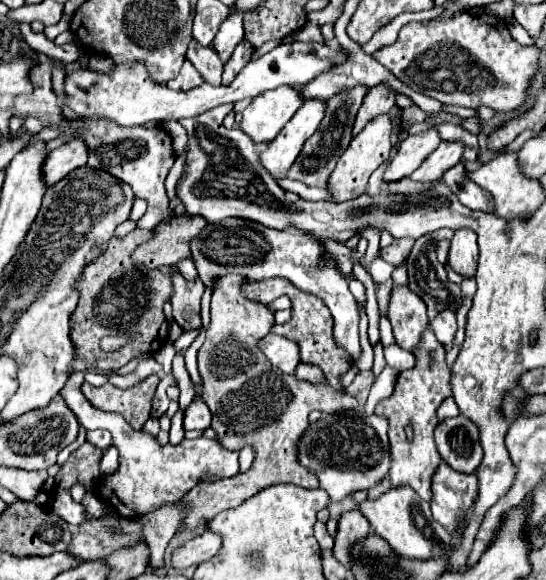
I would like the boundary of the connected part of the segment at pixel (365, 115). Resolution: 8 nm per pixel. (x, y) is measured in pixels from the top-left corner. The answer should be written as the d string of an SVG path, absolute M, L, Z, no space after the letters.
M378 85L378 87L372 87L368 89L366 97L364 97L364 103L356 115L356 121L354 121L354 135L358 135L366 123L370 123L372 119L376 119L378 115L384 115L384 113L399 113L401 120L402 108L395 103L396 93L392 93L392 89L384 89L384 85Z

